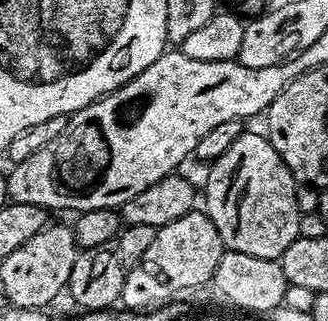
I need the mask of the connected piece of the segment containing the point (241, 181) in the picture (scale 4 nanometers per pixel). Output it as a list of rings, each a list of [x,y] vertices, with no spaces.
[[[251,130],[240,133],[238,138],[216,160],[211,161],[208,181],[202,184],[202,208],[208,213],[210,222],[218,230],[225,249],[238,254],[250,254],[254,258],[279,260],[282,253],[299,237],[298,222],[302,213],[298,210],[296,190],[298,181],[292,177],[292,171],[282,162],[278,150],[268,140],[267,135]]]

